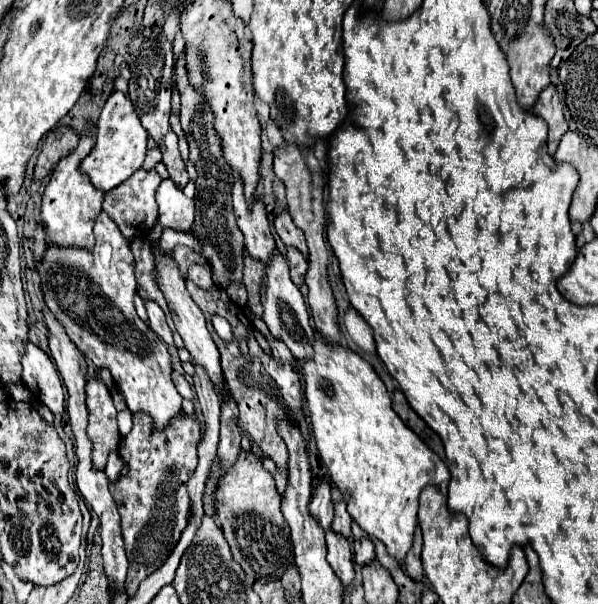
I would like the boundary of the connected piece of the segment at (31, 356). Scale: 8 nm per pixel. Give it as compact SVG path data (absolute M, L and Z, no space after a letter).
M27 343L27 351L21 363L23 363L23 383L27 385L27 389L33 395L39 393L39 399L51 409L53 415L63 415L65 413L65 389L51 357L45 355L33 343Z

